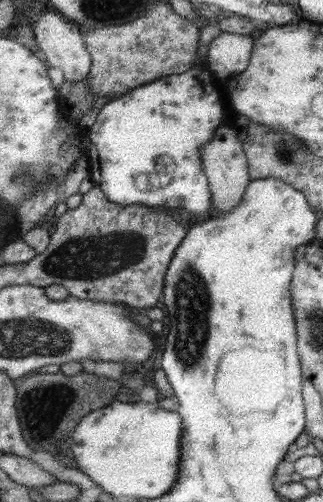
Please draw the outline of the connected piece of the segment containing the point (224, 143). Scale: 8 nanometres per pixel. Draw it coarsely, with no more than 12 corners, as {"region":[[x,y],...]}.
{"region":[[220,124],[202,147],[222,214],[252,181],[239,130]]}

